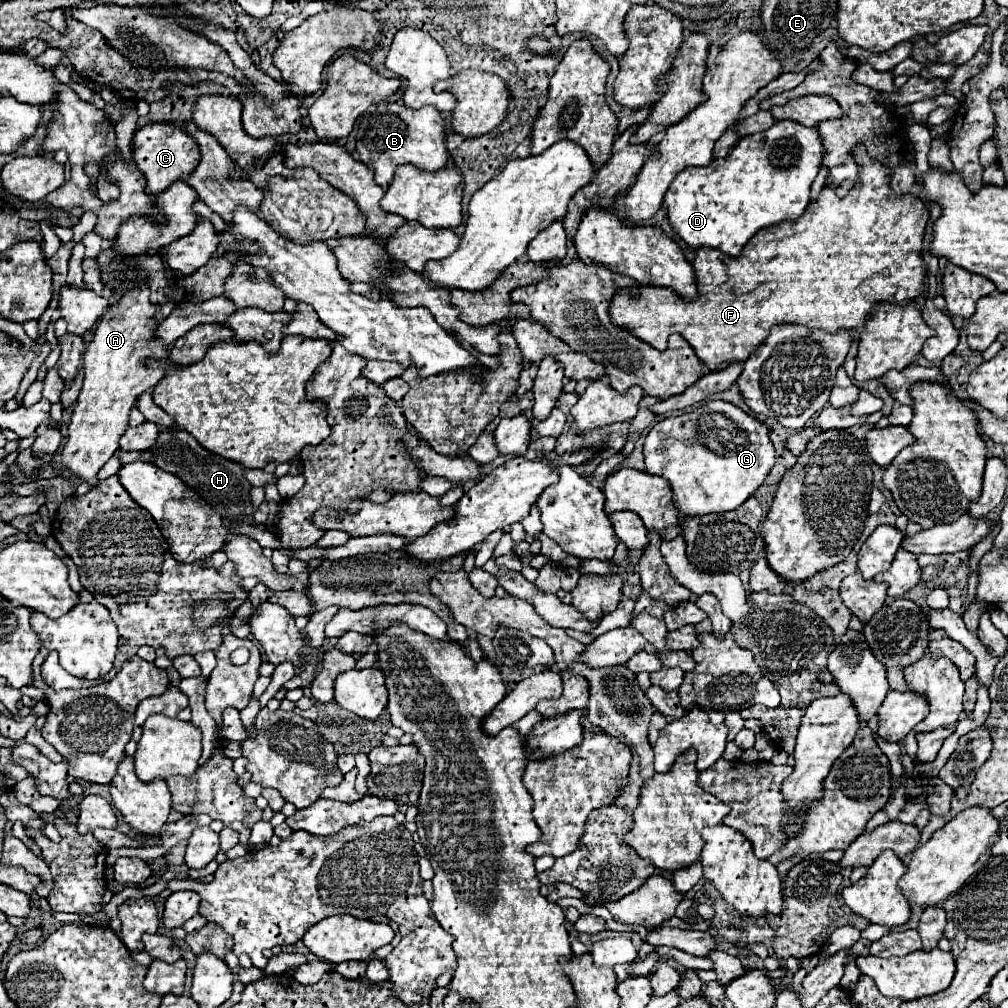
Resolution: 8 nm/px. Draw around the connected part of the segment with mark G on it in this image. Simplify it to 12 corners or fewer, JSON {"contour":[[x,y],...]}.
{"contour":[[730,402],[654,424],[646,472],[682,516],[736,510],[774,466]]}

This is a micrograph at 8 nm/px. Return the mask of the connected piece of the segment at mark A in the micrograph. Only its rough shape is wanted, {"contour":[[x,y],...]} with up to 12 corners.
{"contour":[[140,288],[112,302],[84,352],[62,464],[92,486],[168,356]]}

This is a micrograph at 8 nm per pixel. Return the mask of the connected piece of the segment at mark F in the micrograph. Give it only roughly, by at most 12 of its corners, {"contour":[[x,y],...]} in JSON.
{"contour":[[858,182],[738,256],[700,248],[696,300],[640,286],[614,324],[678,332],[710,370],[776,324],[860,330],[924,290],[928,206]]}

